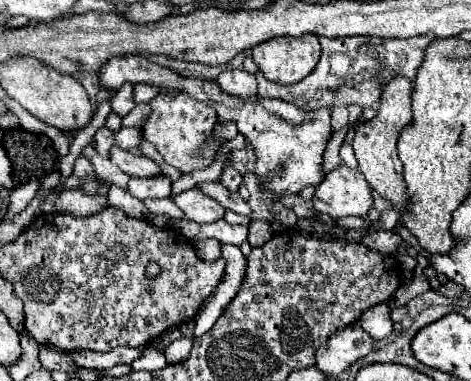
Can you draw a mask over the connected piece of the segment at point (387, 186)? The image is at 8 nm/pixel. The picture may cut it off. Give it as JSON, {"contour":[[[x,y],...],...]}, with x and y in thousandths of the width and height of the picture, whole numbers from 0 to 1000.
{"contour":[[[834,202],[813,228],[800,302],[788,318],[771,323],[754,344],[754,365],[749,365],[749,391],[754,391],[754,417],[762,433],[762,449],[775,459],[779,480],[805,512],[822,517],[830,528],[830,538],[839,538],[847,554],[864,543],[864,507],[860,507],[860,486],[856,486],[851,423],[843,412],[843,365],[847,365],[851,339],[873,312],[873,234],[877,234],[877,223],[864,202]]]}

